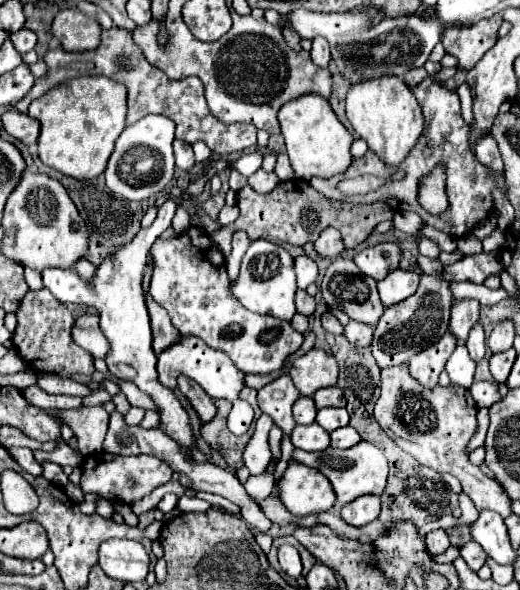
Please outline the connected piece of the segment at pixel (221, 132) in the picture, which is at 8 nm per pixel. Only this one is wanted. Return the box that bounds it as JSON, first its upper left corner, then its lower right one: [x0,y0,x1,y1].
[16,27,256,155]

